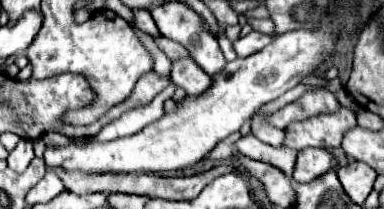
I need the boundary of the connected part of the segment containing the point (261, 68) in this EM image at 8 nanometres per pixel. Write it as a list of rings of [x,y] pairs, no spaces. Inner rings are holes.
[[[332,17],[322,19],[322,27],[314,31],[300,29],[278,35],[274,37],[274,43],[258,55],[228,63],[220,75],[212,77],[214,87],[210,87],[206,95],[198,95],[198,99],[186,95],[182,103],[176,103],[172,113],[164,113],[162,119],[146,125],[140,133],[106,143],[46,147],[44,161],[48,167],[80,169],[86,173],[160,173],[192,167],[202,161],[216,143],[238,131],[260,105],[278,99],[288,89],[296,87],[304,75],[312,73],[334,49],[336,35],[338,23],[332,21]]]

